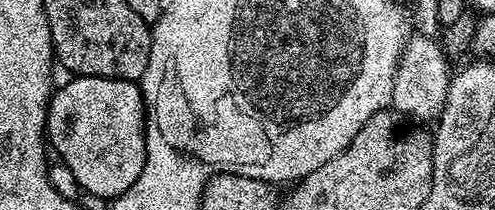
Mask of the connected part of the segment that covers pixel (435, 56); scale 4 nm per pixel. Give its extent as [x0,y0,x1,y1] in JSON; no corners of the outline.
[390,36,452,123]

